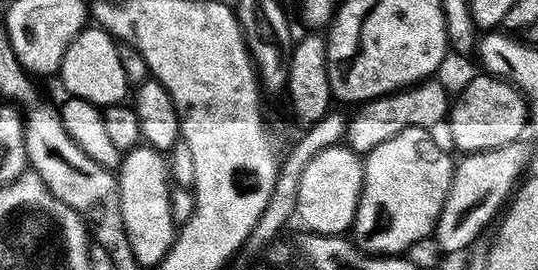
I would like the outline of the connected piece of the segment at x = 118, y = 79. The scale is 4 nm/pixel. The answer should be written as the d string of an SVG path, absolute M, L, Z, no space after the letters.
M99 28L84 29L76 37L74 44L70 44L62 60L58 78L59 81L64 81L64 86L72 98L81 98L91 106L122 106L130 98L130 83L126 76L126 68L122 68L120 46L112 35Z

